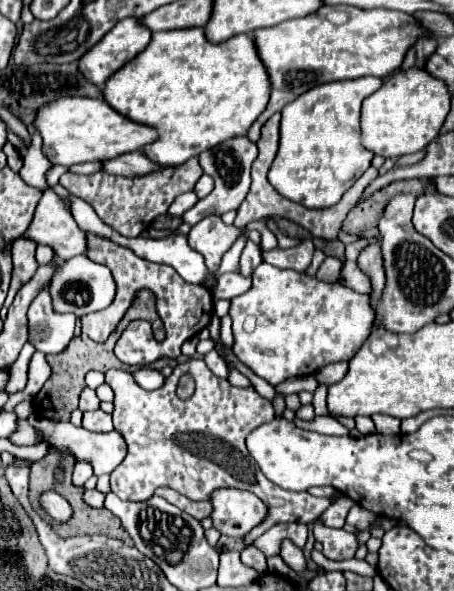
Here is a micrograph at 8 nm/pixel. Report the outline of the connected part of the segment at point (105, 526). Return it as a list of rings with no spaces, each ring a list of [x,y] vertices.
[[[70,464],[66,466],[66,478],[64,484],[60,484],[60,494],[64,494],[70,504],[72,504],[72,518],[68,522],[48,522],[52,524],[52,528],[62,536],[80,536],[80,534],[104,534],[108,538],[118,538],[122,540],[126,546],[132,546],[132,538],[128,536],[128,532],[122,528],[120,518],[114,516],[112,512],[108,512],[106,508],[90,508],[84,500],[84,486],[74,486],[72,484],[72,470]]]

